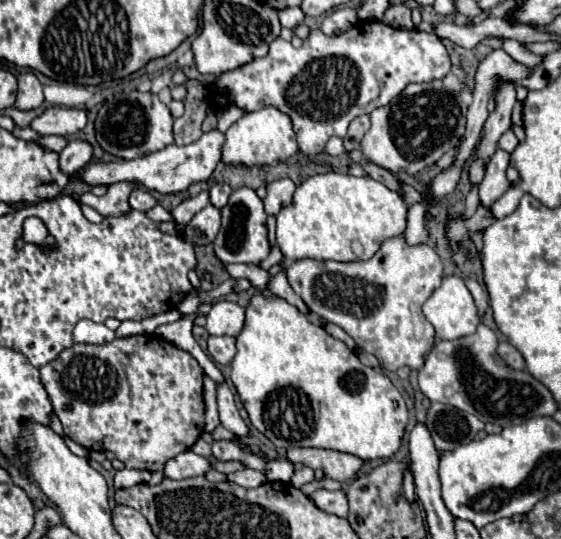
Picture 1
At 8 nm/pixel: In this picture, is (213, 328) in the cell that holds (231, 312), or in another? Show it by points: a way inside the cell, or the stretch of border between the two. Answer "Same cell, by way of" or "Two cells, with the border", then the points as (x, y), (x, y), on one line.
Same cell, by way of (223, 323)

